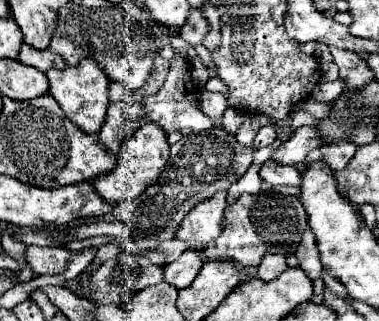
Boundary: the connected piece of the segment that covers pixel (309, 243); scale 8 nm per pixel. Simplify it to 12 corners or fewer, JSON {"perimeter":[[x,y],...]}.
{"perimeter":[[311,229],[295,247],[299,269],[313,281],[323,273]]}

